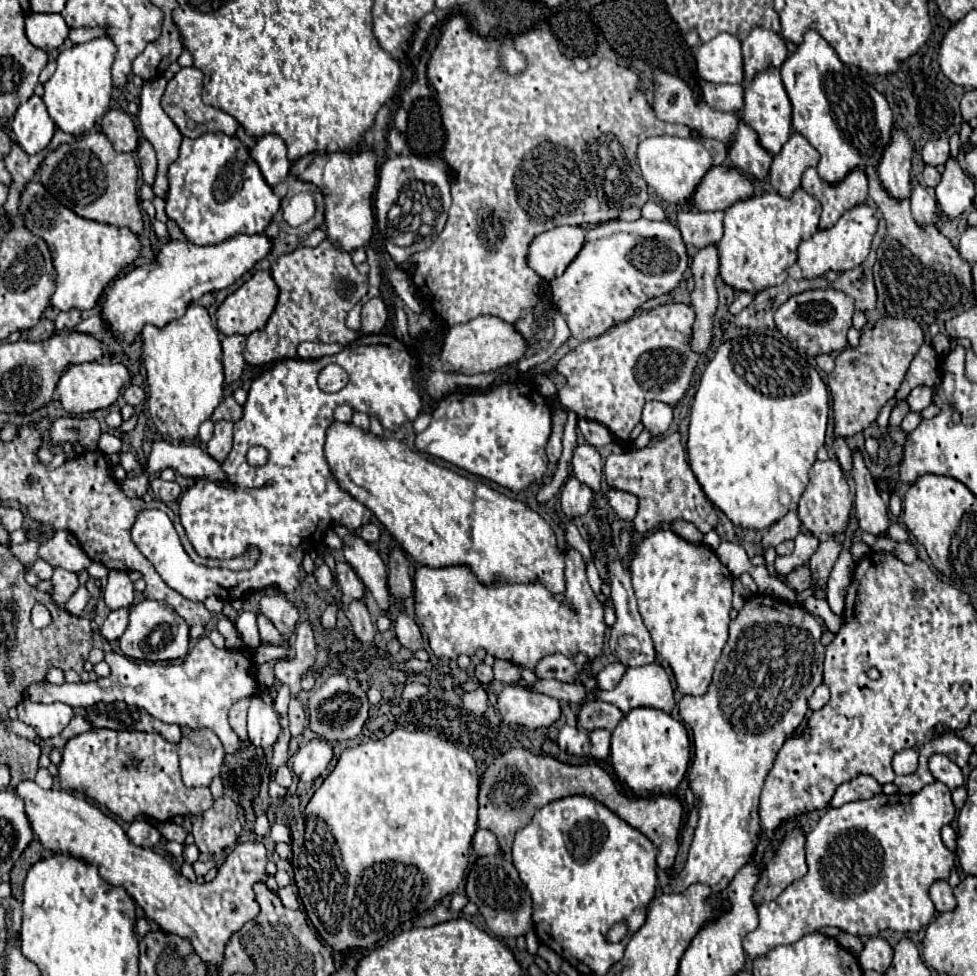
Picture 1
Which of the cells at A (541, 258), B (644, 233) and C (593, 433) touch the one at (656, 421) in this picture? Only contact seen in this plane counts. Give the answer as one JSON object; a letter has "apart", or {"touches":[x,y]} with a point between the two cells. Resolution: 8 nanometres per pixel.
{"A":"apart","B":"apart","C":"apart"}

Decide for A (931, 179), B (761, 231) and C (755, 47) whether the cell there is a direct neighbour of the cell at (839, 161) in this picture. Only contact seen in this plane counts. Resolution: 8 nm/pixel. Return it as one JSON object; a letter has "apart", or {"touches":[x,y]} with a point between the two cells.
{"A":"apart","B":"apart","C":{"touches":[784,61]}}

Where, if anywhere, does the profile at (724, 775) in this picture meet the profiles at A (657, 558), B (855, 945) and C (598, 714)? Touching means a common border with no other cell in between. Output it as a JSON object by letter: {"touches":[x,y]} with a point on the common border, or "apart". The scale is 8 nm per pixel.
{"A":{"touches":[713,668]},"B":"apart","C":"apart"}

